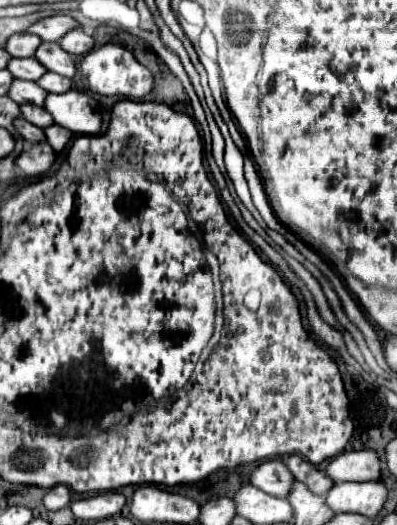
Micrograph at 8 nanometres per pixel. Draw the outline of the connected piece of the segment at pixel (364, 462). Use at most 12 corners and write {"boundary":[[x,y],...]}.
{"boundary":[[373,449],[345,451],[327,465],[335,481],[377,481]]}

